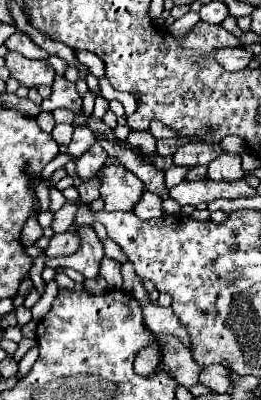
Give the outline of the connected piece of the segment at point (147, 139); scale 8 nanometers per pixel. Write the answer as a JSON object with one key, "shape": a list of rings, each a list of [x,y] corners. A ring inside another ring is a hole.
{"shape":[[[131,130],[127,142],[129,142],[131,150],[137,150],[137,152],[141,152],[147,158],[157,154],[157,148],[155,148],[157,140],[151,136],[151,132],[135,132],[135,130]]]}

